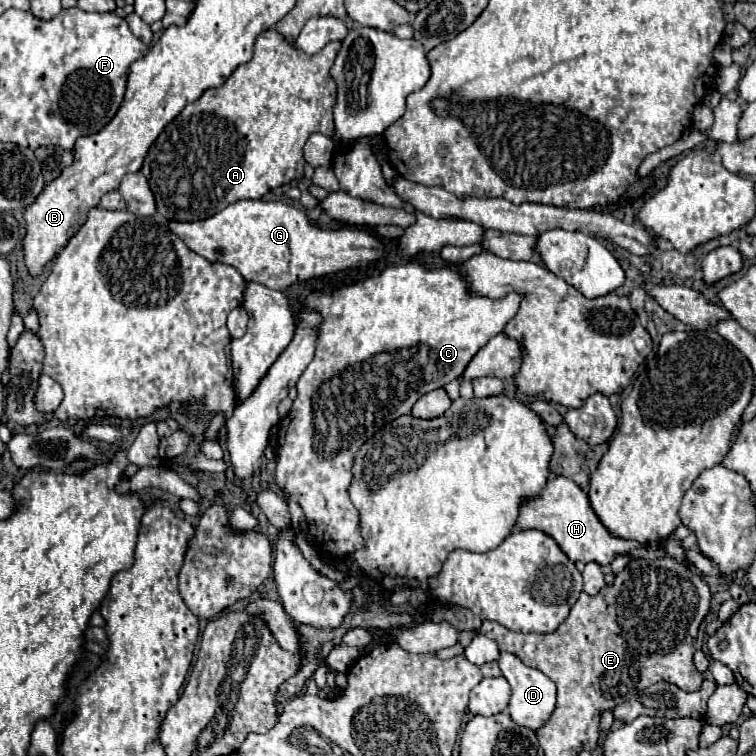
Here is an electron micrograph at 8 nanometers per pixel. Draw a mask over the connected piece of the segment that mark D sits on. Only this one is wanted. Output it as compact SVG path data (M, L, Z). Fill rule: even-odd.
M501 653L497 663L503 671L503 677L509 681L509 685L513 689L513 695L511 695L511 701L509 701L509 707L507 707L511 719L521 727L537 731L539 727L543 727L547 723L547 719L551 717L551 713L555 709L555 683L545 673L541 673L539 669L527 667L513 653Z

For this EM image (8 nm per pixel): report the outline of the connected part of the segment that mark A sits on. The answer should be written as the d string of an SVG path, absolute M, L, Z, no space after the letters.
M273 29L261 33L255 43L253 59L239 65L221 87L207 89L197 101L189 103L151 145L141 173L147 177L155 195L157 211L169 221L199 221L219 213L235 201L261 199L273 187L301 179L305 165L303 145L309 135L323 133L333 138L335 133L335 81L329 69L339 47L339 41L331 41L323 51L307 55Z

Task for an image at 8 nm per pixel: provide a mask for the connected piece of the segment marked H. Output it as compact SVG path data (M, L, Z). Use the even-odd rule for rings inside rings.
M561 475L551 477L547 481L545 491L537 499L531 499L529 503L521 505L517 529L539 529L539 531L551 535L571 561L583 561L583 563L595 561L599 565L609 565L617 555L629 555L629 557L649 559L649 561L653 561L657 557L671 557L671 559L685 563L689 569L695 569L693 563L685 559L687 549L681 547L681 541L677 541L675 537L667 537L665 547L661 547L659 541L639 543L639 541L627 541L627 539L615 537L595 515L587 493L575 481L561 477Z

